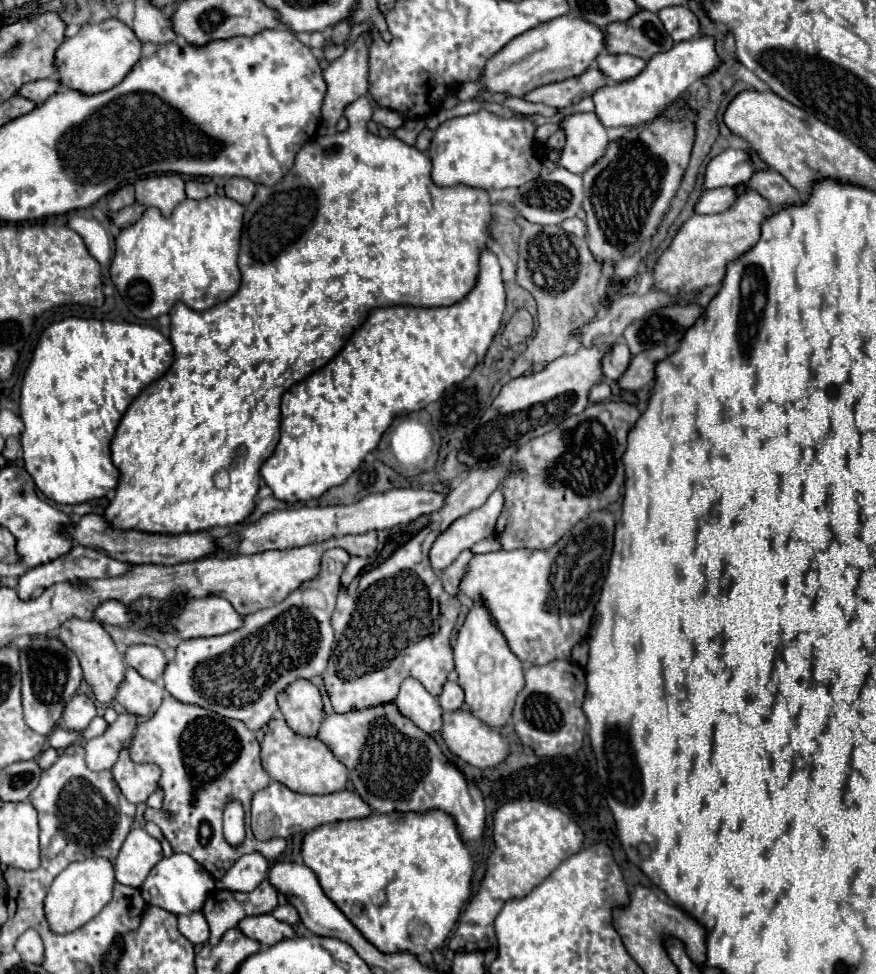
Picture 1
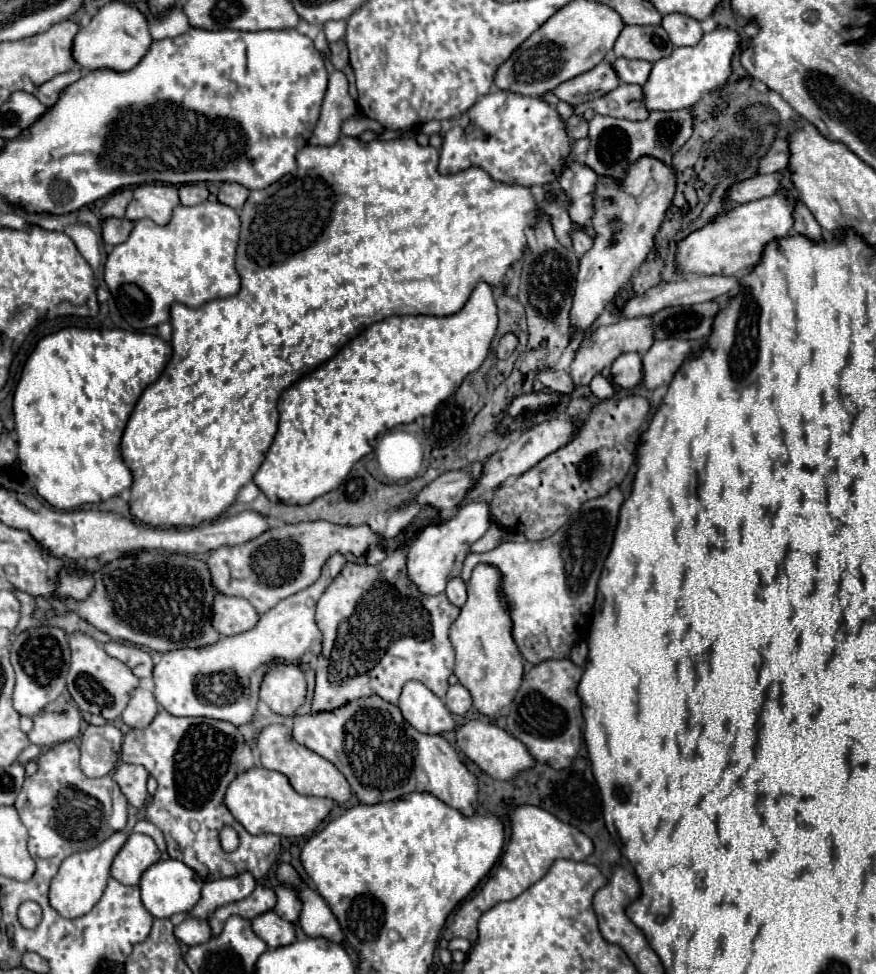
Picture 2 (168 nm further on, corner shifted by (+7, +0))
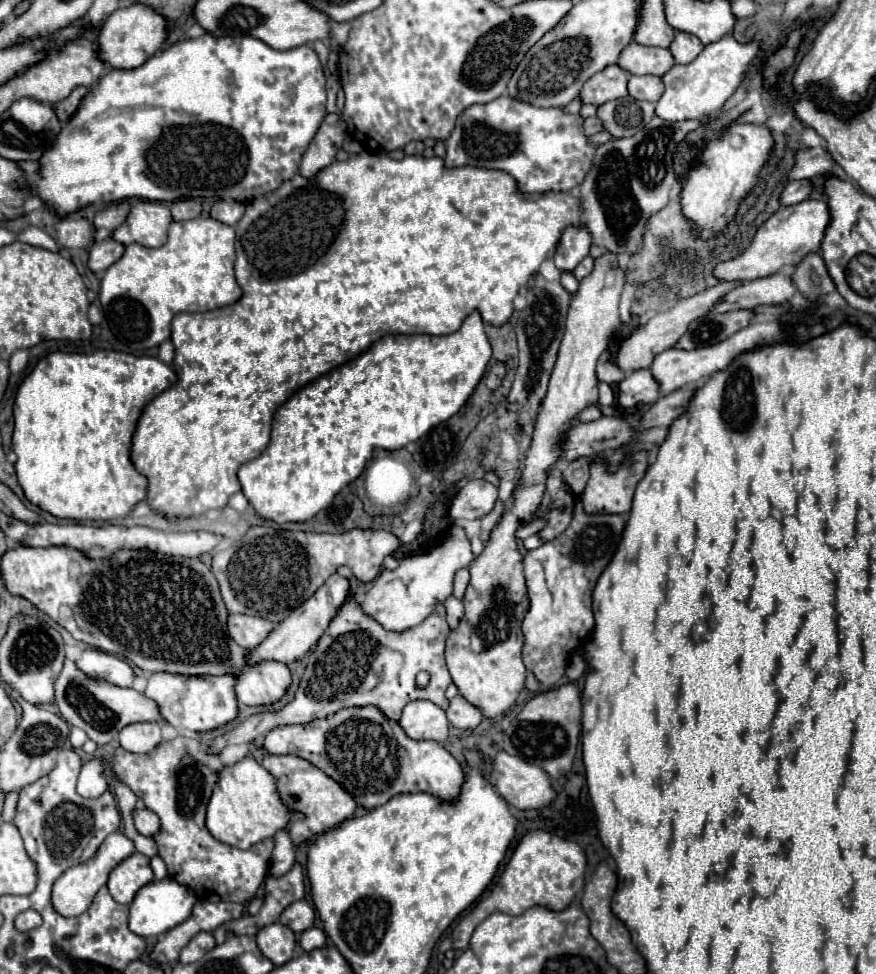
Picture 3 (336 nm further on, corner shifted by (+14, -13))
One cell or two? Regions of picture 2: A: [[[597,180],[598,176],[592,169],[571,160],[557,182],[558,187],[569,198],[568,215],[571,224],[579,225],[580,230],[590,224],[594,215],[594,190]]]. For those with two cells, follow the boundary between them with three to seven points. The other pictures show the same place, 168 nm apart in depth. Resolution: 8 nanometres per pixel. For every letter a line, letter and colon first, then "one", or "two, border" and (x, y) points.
A: one

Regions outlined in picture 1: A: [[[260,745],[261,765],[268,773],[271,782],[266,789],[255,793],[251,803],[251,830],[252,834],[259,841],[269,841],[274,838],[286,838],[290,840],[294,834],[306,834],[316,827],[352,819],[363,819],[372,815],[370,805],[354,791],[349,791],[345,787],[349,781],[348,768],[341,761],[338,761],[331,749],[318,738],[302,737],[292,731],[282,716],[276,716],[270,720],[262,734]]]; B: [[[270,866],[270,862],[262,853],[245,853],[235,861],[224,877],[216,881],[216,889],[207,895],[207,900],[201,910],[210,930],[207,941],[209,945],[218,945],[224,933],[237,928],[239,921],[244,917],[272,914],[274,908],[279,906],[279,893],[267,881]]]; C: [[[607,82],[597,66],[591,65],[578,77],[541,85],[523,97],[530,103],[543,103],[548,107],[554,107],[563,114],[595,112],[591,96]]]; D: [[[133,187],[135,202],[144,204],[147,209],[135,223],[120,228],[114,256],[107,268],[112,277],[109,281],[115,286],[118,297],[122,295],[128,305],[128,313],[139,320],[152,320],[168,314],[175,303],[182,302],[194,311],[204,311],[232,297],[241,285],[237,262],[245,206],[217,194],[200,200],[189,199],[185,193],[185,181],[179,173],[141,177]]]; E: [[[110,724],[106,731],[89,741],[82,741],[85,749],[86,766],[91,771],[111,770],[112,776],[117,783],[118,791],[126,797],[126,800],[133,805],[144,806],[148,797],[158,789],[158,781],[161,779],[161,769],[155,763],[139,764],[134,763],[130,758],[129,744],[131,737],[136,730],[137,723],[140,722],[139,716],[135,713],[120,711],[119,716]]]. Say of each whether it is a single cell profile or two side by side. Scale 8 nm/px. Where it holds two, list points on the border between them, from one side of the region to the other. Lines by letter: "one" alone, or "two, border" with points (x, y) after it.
A: two, border (271, 780), (281, 782), (292, 790), (305, 794), (325, 794), (344, 788)
B: two, border (266, 880), (262, 880), (252, 890), (247, 892), (216, 889)
C: two, border (590, 96), (585, 95), (577, 103), (565, 107), (561, 111)
D: two, border (186, 198), (167, 216), (155, 206), (147, 207)
E: two, border (127, 745), (119, 751), (111, 769)

